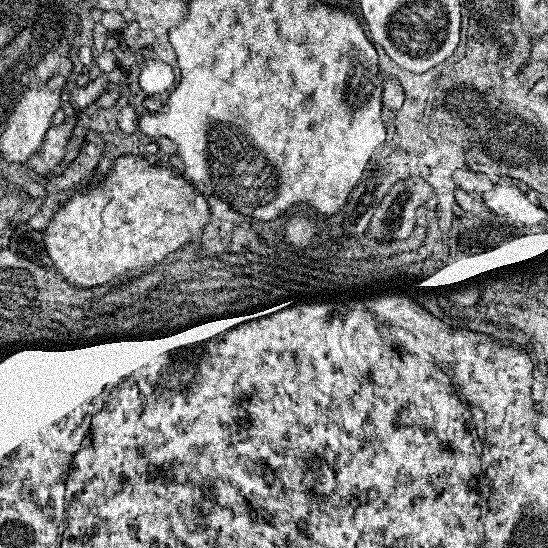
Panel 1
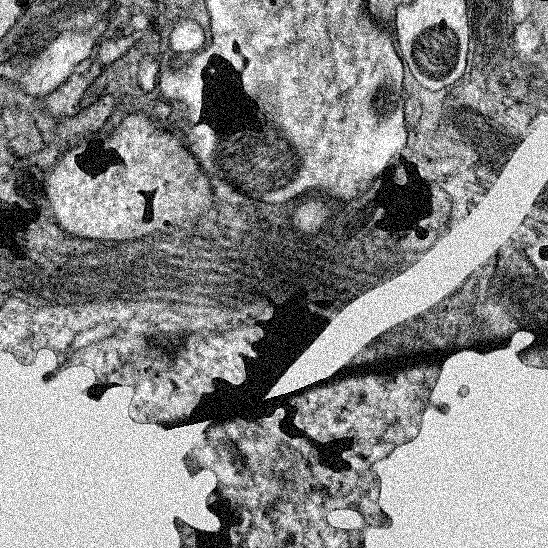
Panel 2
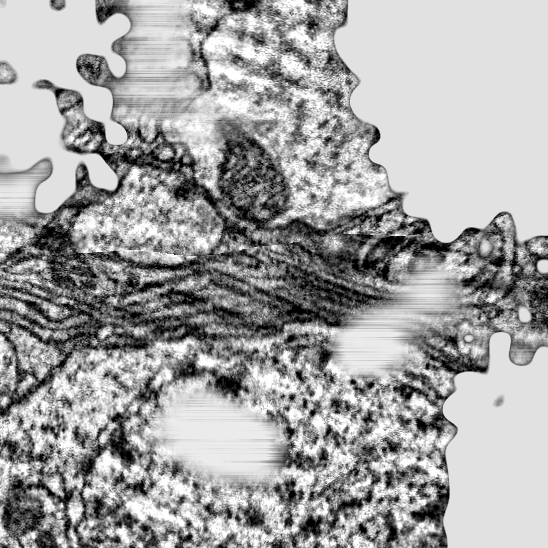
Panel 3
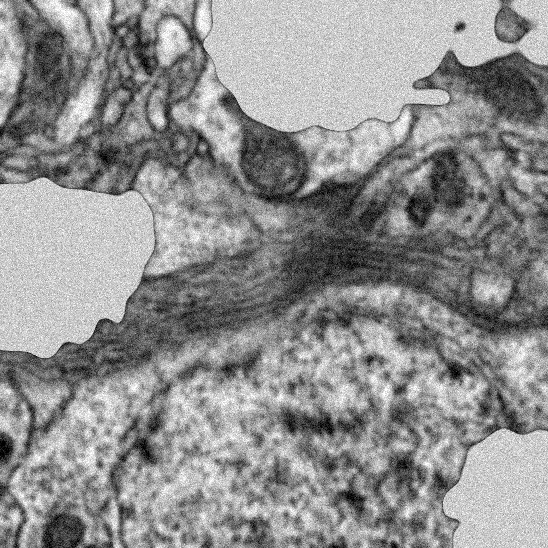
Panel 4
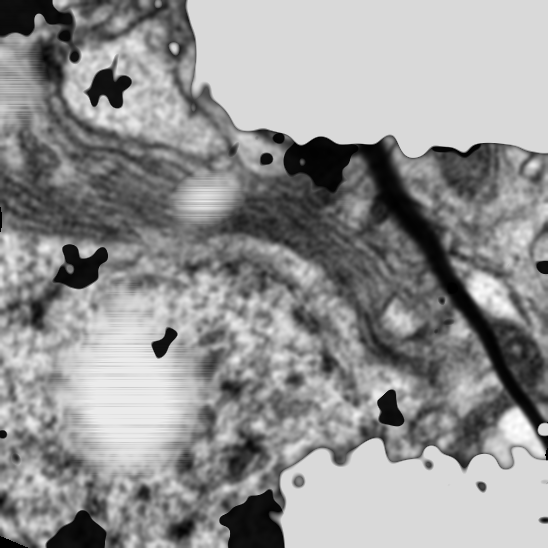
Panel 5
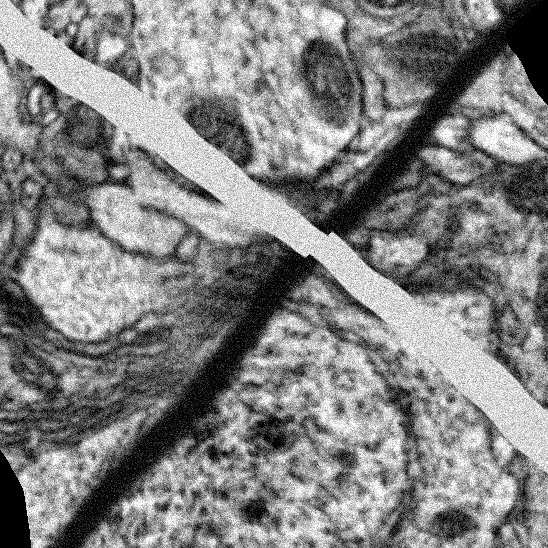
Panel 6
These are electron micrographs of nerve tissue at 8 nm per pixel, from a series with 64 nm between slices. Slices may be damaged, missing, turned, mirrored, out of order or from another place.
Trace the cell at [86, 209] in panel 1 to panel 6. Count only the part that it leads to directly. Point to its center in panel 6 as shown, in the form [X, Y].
[82, 285]

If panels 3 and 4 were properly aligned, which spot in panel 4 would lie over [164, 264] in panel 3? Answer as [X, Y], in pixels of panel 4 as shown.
[159, 273]

